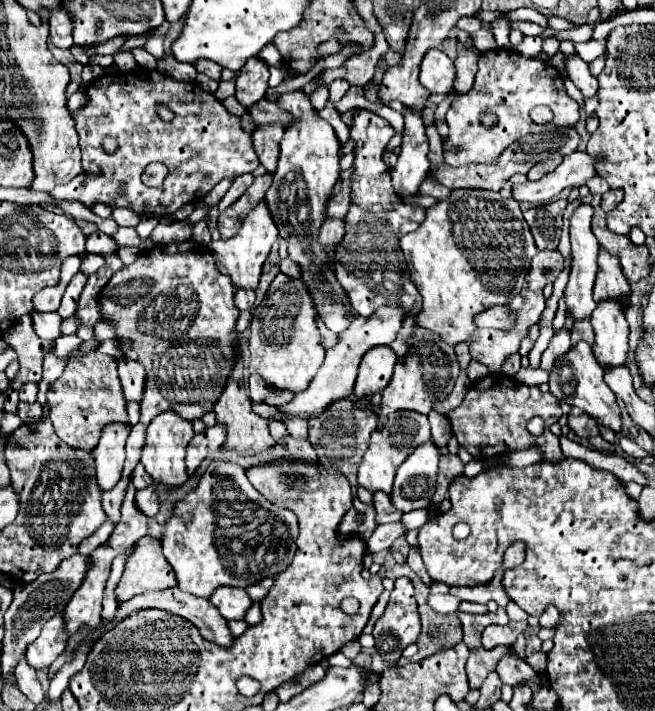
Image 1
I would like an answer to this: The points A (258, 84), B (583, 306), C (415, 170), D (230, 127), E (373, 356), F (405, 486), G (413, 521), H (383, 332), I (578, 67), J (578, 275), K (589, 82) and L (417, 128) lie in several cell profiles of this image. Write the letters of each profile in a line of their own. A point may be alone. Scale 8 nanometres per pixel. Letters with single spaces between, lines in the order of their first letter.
A
B J
C L
D
E
F
G
H
I K

